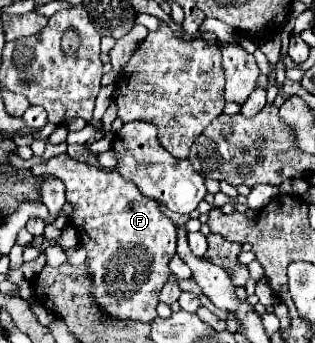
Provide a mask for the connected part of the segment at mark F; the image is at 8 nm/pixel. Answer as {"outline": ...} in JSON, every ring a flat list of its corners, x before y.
{"outline":[[58,155,48,159,46,163,38,163,32,167,32,171,36,171,36,175,50,173,66,185,66,199,74,205,74,213,70,219,74,229,80,233,82,247,88,251,90,269,94,275,92,293,96,295,98,307,118,319,140,319,144,323,152,323,158,317,158,293,170,275,168,261,176,251,176,223,160,213,158,203,154,199,144,197,140,189,132,185,132,181,122,179,114,171,74,161,68,155]]}

